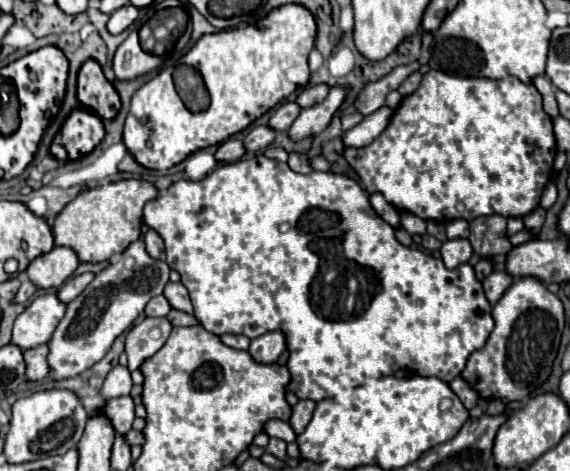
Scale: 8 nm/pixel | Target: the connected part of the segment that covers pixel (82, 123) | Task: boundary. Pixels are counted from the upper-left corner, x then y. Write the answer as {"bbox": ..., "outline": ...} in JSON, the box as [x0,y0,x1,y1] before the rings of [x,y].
{"bbox":[50,108,104,162],"outline":[[[76,108],[56,134],[50,152],[62,162],[78,160],[92,152],[102,142],[104,134],[100,116],[96,116],[92,110]]]}

